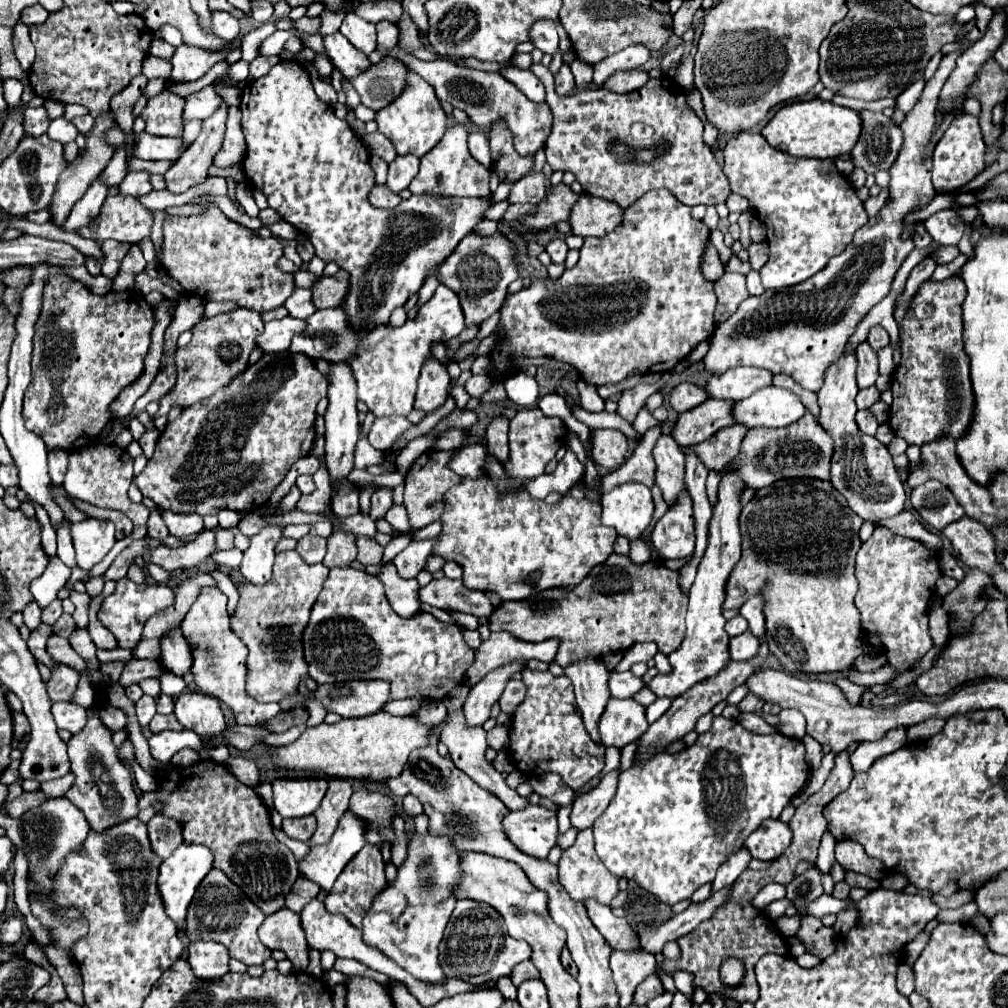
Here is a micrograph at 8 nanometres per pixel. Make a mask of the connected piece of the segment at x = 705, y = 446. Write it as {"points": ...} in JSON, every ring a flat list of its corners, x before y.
{"points":[[738,423,732,427,720,429,710,439,706,439,698,445,684,447,682,451,686,455,690,455,690,453,698,455,700,461,704,463,704,467,720,471,720,469,724,469,724,465,728,465,732,461,732,457,736,457,740,453,740,443,746,437,746,431,748,431,748,427]]}

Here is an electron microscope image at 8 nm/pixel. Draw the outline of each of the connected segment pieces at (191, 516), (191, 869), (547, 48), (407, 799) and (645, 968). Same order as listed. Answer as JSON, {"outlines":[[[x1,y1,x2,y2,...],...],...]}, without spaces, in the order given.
{"outlines":[[[164,511,162,519,170,531,170,535,188,541,190,537,198,535,204,529,202,517,198,513,172,513,172,511]],[[182,843,168,859,162,861,160,875,158,875,158,891,162,895,166,915,176,923,178,929,186,927,188,905,194,897,196,887,200,885,200,881,206,877,206,873,210,869,212,869,212,853,204,845,186,845,186,843]],[[542,21,542,23,536,23,532,27,532,37,530,41,544,53,550,53,554,55,558,51,558,31,556,27,550,23,550,21]],[[404,795,404,797,402,797,402,807,404,807,404,811,406,811,408,815,412,815,412,817,424,811,422,805,420,805,420,801,418,801,414,795]],[[644,949,632,951,632,953,612,951,610,969,620,997,620,1005,630,1005,634,999,636,987,656,971,656,959,652,953]]]}

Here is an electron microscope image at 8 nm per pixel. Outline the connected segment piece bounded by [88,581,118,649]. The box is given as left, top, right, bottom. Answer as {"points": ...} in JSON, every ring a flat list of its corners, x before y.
{"points":[[106,581,104,583,104,591,98,597,94,597,92,603,90,603,90,625,88,625,88,631,90,631,90,637,92,637,92,641,96,643,98,649,116,649,118,647,116,637,96,619,96,611,100,609,102,601,114,591,114,585,116,585,114,581]]}

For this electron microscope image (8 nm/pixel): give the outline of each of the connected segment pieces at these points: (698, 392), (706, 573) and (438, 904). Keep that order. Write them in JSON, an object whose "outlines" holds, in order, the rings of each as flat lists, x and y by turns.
{"outlines":[[[680,383,670,391,668,401,674,411,684,413,684,411,690,411,690,409,698,407,700,403,704,403,706,397,708,397,708,393,700,387,696,387,694,383]],[[724,471,720,485,718,485,718,501,712,507,712,519,708,525,708,545,704,557,698,565,696,581,690,587,690,605,686,615,686,637,680,649,668,655,670,659,670,673,656,675,648,687,658,697,678,697,688,691,694,683,716,675,728,661,728,633,724,631,726,619,722,617,722,603,724,603,724,585,732,571,732,567,740,559,740,531,738,531,738,517,742,511,742,493,744,481,740,471]],[[412,833,408,839,408,855,398,867,396,879,374,895,372,905,362,921,364,941,390,957,420,981,444,983,446,973,438,963,438,943,442,939,448,917,458,901,458,881,464,877,460,851,448,835]]]}

